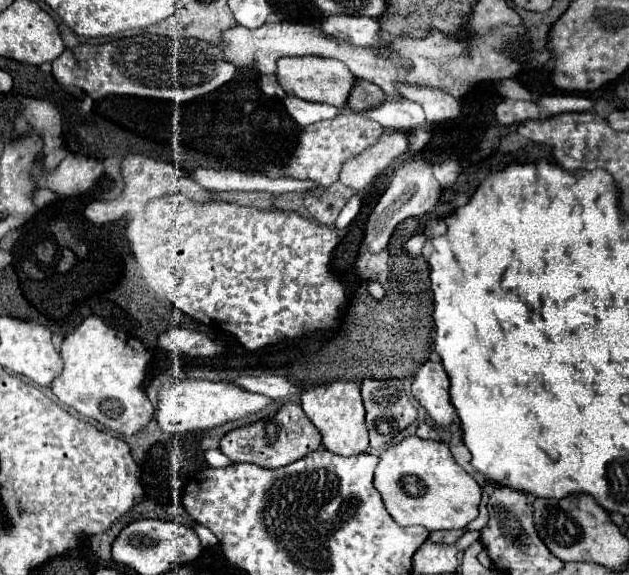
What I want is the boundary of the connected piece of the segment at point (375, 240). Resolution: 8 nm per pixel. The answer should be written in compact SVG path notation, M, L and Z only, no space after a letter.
M417 158L417 160L411 160L411 162L403 164L401 168L397 168L391 178L389 188L383 192L383 196L379 198L379 202L375 204L373 212L367 218L365 250L369 250L371 254L379 254L381 250L385 250L395 226L399 222L403 222L405 218L423 216L423 214L431 212L435 208L439 196L441 196L441 184L435 180L435 176L431 172L431 164Z

